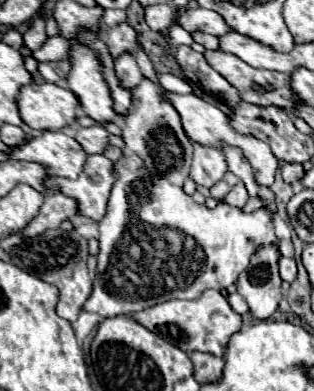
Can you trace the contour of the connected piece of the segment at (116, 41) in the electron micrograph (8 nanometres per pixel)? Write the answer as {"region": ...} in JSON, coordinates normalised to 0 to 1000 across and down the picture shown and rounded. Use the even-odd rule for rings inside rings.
{"region":[[[398,56],[373,61],[360,72],[341,72],[328,102],[334,102],[334,113],[347,123],[347,138],[360,148],[379,148],[379,138],[398,138],[398,133],[430,138],[436,123],[443,123],[430,77],[411,61],[398,61]]]}

